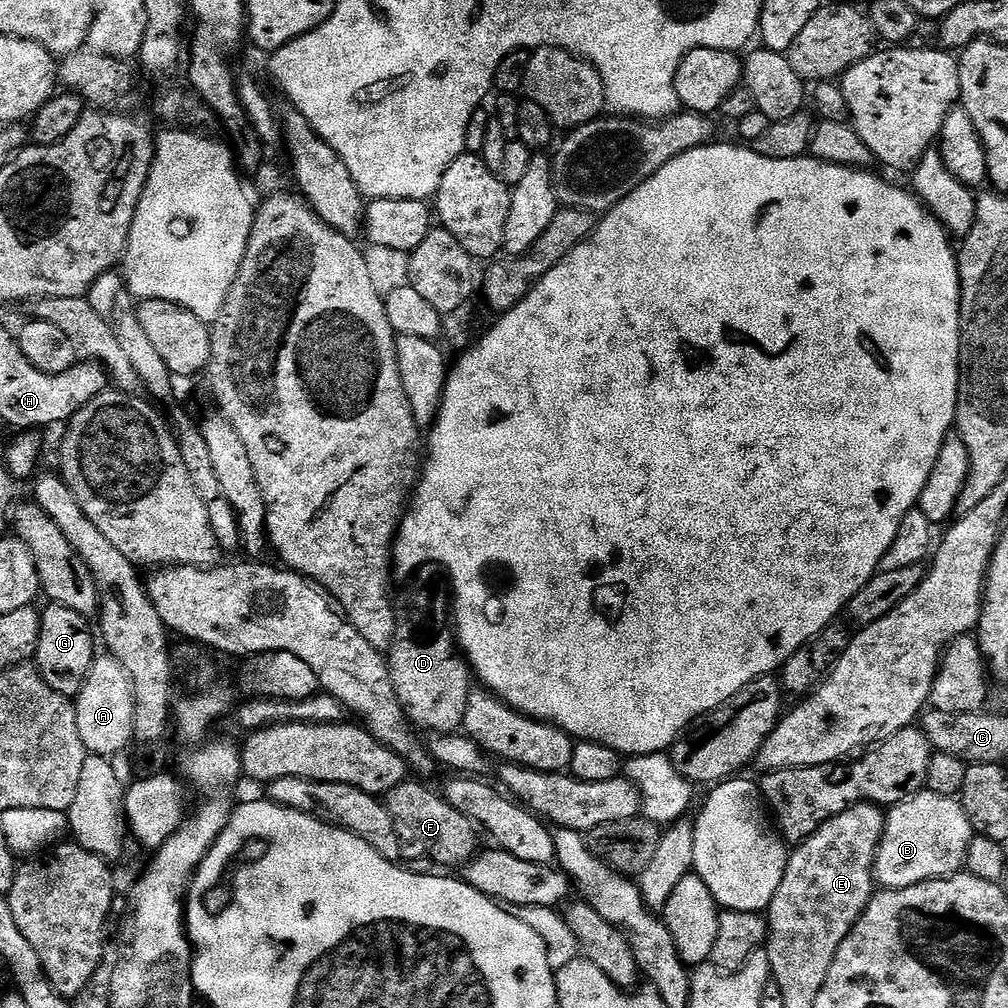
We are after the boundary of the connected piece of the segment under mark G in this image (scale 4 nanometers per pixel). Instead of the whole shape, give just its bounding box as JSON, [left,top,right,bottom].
[34,603,98,698]

